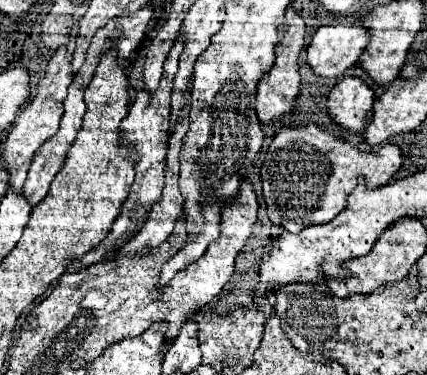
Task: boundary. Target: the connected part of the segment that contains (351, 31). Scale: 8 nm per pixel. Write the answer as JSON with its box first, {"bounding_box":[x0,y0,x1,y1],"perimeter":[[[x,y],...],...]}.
{"bounding_box":[305,21,367,79],"perimeter":[[[361,21],[319,27],[305,49],[305,63],[321,79],[341,77],[357,63],[367,43],[367,31],[363,31]]]}

